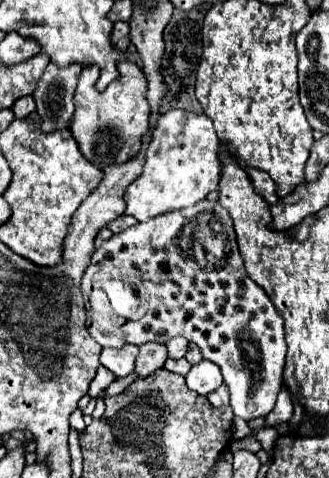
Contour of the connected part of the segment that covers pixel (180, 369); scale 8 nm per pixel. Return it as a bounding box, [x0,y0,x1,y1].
[163,358,191,376]

